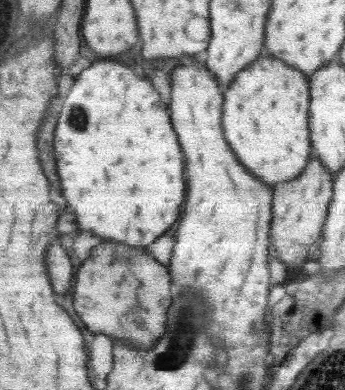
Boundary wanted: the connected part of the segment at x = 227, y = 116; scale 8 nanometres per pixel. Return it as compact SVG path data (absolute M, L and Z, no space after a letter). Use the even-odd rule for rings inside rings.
M263 53L234 75L234 81L223 89L223 97L223 139L239 163L271 188L296 179L311 161L313 151L307 121L309 79L298 69Z

